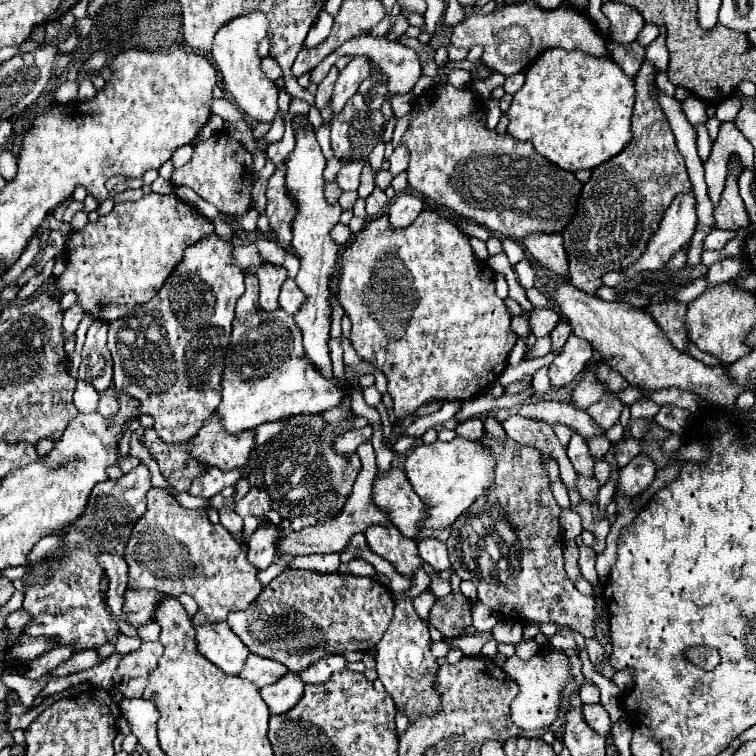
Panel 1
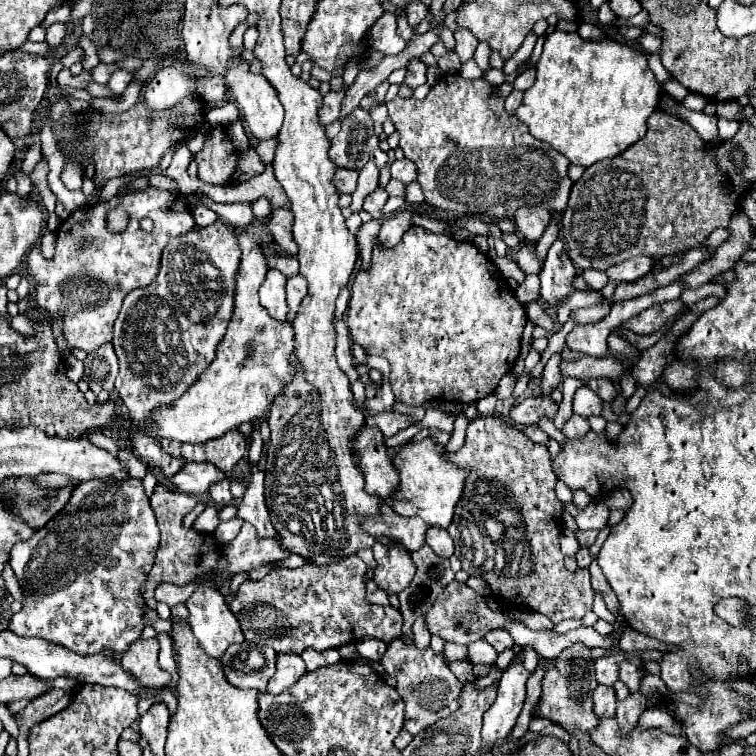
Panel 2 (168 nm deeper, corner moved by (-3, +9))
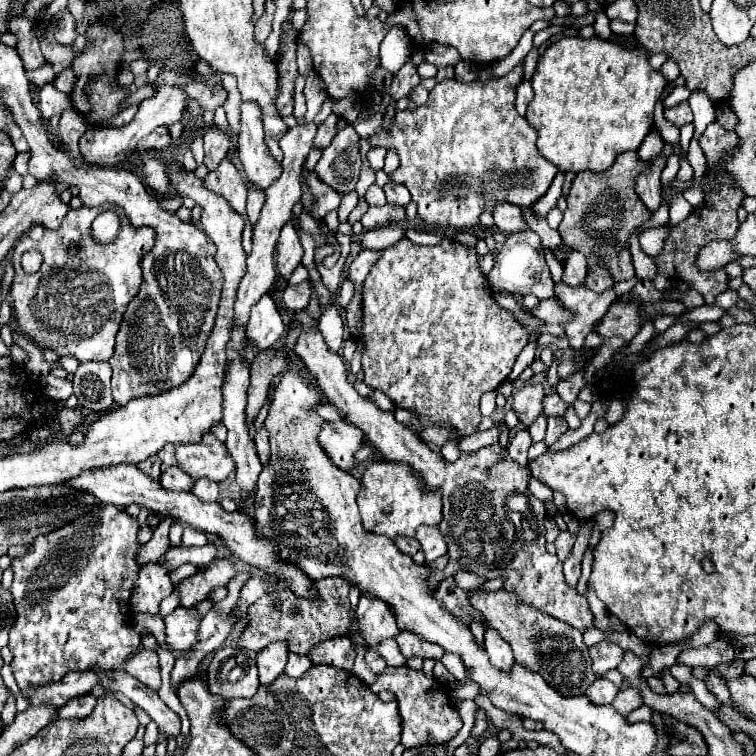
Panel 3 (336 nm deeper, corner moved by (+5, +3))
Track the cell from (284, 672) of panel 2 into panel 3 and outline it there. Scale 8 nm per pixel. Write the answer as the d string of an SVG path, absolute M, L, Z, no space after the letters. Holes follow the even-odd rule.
M273 642L269 648L263 648L257 652L257 666L259 666L259 682L271 684L277 676L283 674L287 664L287 644L285 642Z

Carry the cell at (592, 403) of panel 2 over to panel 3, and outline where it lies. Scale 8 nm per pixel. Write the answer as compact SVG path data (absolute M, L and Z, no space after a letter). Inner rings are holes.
M555 392L555 394L547 394L547 396L545 396L543 412L545 412L547 416L565 416L567 408L569 408L569 404L565 404L557 392Z

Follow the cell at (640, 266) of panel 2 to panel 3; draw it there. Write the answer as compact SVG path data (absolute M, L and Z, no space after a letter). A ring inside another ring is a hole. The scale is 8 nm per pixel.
M557 284L555 288L559 300L563 306L575 312L575 320L565 324L567 340L571 348L581 348L583 338L593 330L593 324L607 312L607 308L615 302L615 290L611 288L609 292L589 292L589 288L581 286L567 286L567 284Z

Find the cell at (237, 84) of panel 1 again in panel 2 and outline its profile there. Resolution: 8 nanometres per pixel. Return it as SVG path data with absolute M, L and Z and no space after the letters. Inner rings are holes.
M241 24L231 38L231 46L233 52L237 54L239 60L233 60L229 64L229 74L227 74L227 84L233 90L233 98L239 104L239 110L243 114L243 120L247 120L249 132L253 138L257 140L267 140L267 138L275 138L277 130L281 128L283 122L283 110L281 110L281 102L277 102L277 92L273 90L273 86L269 86L269 82L265 82L265 78L261 78L261 74L249 74L249 64L245 64L241 60L241 52L243 52L243 32L245 32L245 24Z

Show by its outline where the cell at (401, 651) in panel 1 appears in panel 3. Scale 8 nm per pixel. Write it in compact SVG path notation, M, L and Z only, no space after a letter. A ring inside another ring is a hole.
M407 664L401 668L387 668L383 674L377 674L377 680L369 686L371 692L379 694L383 690L391 690L399 704L401 714L401 744L405 748L413 748L419 744L443 744L451 740L463 726L463 720L455 706L451 706L451 700L445 690L441 690L441 684L435 678L425 676L423 670L413 670ZM439 686L439 692L431 692Z

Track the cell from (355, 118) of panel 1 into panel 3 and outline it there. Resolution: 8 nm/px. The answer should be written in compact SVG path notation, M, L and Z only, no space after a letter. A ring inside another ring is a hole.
M351 124L341 128L331 144L323 150L321 160L315 166L317 176L341 194L355 190L361 172L361 146L359 134Z

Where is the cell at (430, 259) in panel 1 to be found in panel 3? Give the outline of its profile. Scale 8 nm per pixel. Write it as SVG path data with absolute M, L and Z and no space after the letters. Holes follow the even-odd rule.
M403 238L385 248L365 278L361 312L361 328L355 340L363 346L363 382L387 394L395 406L419 412L425 426L451 424L461 436L477 430L481 394L495 390L511 374L515 358L529 342L529 334L521 324L495 302L489 280L477 264L475 250L451 238L443 238L435 246L413 244Z

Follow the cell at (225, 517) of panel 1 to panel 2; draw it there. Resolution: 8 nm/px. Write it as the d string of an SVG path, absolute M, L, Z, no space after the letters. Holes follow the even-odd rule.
M223 478L223 480L215 482L213 488L209 488L209 494L211 494L213 502L219 504L219 506L227 506L227 504L231 504L233 496L231 496L231 492L229 492L229 478Z

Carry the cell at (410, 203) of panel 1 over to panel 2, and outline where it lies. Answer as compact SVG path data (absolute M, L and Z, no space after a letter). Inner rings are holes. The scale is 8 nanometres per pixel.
M397 212L395 216L383 220L383 226L375 238L375 244L379 248L393 248L401 240L403 232L409 228L411 216L413 216L413 212Z

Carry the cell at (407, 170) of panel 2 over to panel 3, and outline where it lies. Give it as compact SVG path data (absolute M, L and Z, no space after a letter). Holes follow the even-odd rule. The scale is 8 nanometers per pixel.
M389 180L385 186L383 186L385 194L387 194L387 202L389 204L397 204L397 206L407 206L411 202L411 196L409 196L409 190L403 186L403 184L393 184L393 180Z

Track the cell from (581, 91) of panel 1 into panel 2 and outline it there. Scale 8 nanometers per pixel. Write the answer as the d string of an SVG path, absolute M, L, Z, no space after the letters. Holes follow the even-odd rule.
M555 30L543 44L543 54L537 64L537 80L533 88L525 92L523 104L517 108L517 116L529 126L529 132L535 138L551 144L571 164L587 168L599 160L619 156L645 136L647 118L659 108L661 92L661 84L647 66L647 54L611 38L585 40L577 32Z

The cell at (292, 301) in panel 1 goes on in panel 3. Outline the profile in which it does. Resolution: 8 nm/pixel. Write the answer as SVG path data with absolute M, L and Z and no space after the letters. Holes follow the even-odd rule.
M301 282L297 286L287 286L283 290L283 304L289 312L299 312L303 310L307 304L309 304L309 296L311 296L311 290L309 290L309 284L307 282Z

